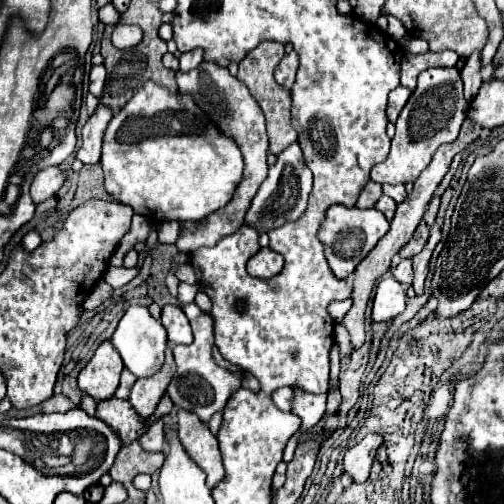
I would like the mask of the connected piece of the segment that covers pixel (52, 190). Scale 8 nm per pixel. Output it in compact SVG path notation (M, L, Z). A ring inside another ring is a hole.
M46 167L42 171L38 171L38 175L32 181L32 199L36 203L46 201L48 197L56 195L56 191L62 187L64 183L64 173L60 171L60 167Z

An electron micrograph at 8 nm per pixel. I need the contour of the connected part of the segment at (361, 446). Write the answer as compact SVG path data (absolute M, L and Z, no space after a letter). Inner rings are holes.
M370 433L356 447L346 451L344 473L348 473L354 483L364 483L368 479L370 467L374 463L380 443L382 443L382 437L378 433Z

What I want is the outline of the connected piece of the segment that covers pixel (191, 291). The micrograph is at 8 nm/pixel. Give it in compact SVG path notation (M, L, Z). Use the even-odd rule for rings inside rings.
M180 283L180 285L178 285L178 295L176 295L176 299L178 299L178 305L180 305L180 307L184 307L184 305L192 303L192 301L194 301L194 295L196 295L196 291L198 291L198 287L196 287L196 285Z

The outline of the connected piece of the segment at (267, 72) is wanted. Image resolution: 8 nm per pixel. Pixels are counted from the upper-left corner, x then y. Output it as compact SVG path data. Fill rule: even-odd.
M264 41L240 61L240 69L238 69L238 79L250 89L252 97L258 101L258 105L264 111L268 137L270 137L270 153L274 153L274 155L282 153L282 149L288 147L298 137L292 123L290 123L290 103L292 103L290 91L280 89L280 85L276 85L276 81L274 81L274 69L282 57L284 57L284 45L282 43Z

